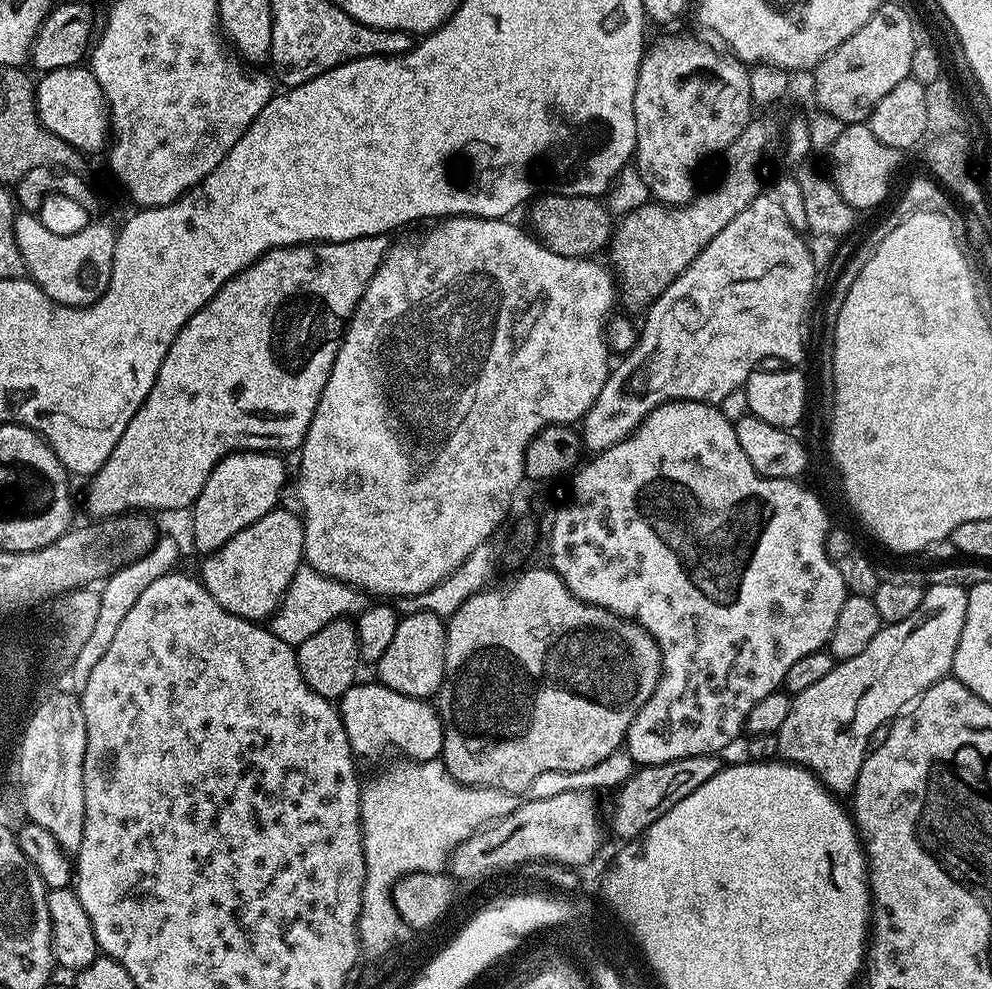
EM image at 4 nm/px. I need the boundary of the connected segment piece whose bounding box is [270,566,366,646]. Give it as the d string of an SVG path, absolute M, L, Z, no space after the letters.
M302 566L294 574L286 594L280 599L280 607L272 613L270 630L278 638L282 638L282 642L299 646L302 642L306 642L306 638L318 634L322 626L359 613L365 607L364 600L366 600L365 593L360 589L330 578L313 568Z

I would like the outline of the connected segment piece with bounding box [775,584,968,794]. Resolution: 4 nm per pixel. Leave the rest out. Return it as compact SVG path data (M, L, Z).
M927 585L918 610L914 610L910 618L884 624L880 632L870 638L870 646L866 646L862 654L833 663L826 678L814 682L814 686L807 690L795 693L786 722L782 722L779 732L775 733L779 759L808 768L833 794L851 793L862 770L862 762L870 751L870 734L878 726L895 720L909 705L919 700L927 688L934 686L934 682L951 673L954 650L958 650L958 638L962 638L962 626L966 622L967 605L967 588L961 585Z

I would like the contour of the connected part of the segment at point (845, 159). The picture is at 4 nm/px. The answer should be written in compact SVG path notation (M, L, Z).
M864 122L850 124L839 130L841 132L832 144L832 184L853 210L876 208L880 204L880 196L887 194L888 183L900 164L901 149L880 144Z

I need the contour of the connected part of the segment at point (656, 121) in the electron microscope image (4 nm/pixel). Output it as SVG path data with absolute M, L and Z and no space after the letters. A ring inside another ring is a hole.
M664 36L653 48L651 45L645 51L644 57L642 58L640 69L638 70L638 86L634 90L634 126L636 127L636 155L634 157L634 164L640 175L644 177L644 181L647 182L649 193L659 203L669 206L679 206L691 202L693 196L697 195L698 192L698 187L696 188L695 182L691 180L692 171L707 156L712 156L715 152L717 154L727 152L728 147L739 138L742 130L746 130L746 126L753 119L754 113L752 111L754 111L754 105L752 95L750 94L749 65L745 64L743 60L736 59L731 54L721 52L716 48L711 48L706 41L699 40L696 36Z

